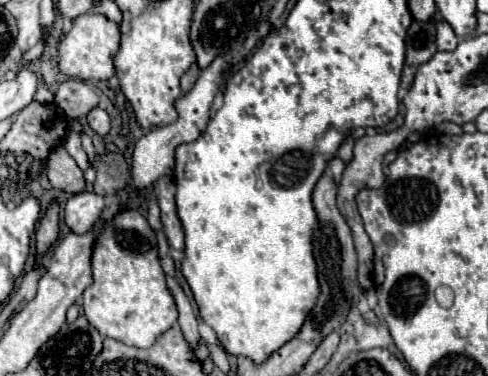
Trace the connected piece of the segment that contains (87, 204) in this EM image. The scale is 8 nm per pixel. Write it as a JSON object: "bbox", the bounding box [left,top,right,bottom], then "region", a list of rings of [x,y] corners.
{"bbox":[65,192,105,234],"region":[[[95,192],[73,194],[65,204],[65,222],[73,232],[85,234],[99,220],[103,206],[105,198]]]}

